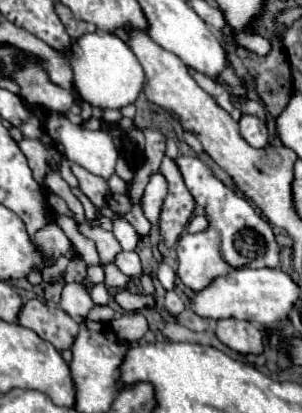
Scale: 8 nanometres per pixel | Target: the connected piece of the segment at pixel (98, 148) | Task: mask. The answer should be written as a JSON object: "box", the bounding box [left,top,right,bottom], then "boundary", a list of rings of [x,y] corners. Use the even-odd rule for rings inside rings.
{"box":[45,113,119,179],"boundary":[[[49,113],[47,115],[45,131],[51,135],[53,141],[59,139],[65,145],[69,161],[85,167],[87,171],[91,171],[93,175],[99,175],[103,179],[109,179],[115,173],[115,161],[119,157],[119,149],[117,149],[117,145],[113,145],[113,137],[109,137],[109,133],[105,133],[105,131],[89,131],[89,129],[83,129],[81,125],[73,125],[61,113]]]}

